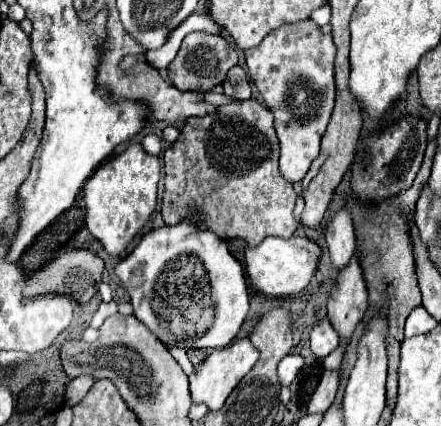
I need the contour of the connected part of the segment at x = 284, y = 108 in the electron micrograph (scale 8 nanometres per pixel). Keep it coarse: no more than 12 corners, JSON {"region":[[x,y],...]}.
{"region":[[311,19],[245,51],[275,115],[281,177],[319,155],[335,45]]}

